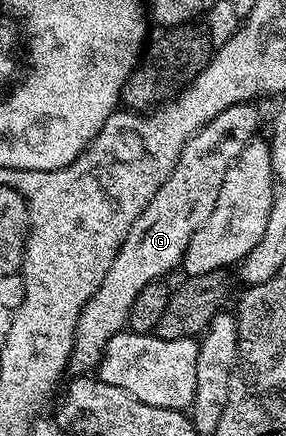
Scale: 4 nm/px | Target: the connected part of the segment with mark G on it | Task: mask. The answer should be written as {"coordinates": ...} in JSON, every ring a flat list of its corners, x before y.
{"coordinates":[[252,102,236,103,231,109,223,109,219,117,199,129,187,141,171,177,159,185,159,193,151,197,147,209,131,225,123,245,112,259,111,268,104,275,99,289,88,299,77,322,76,337,70,370,93,370,100,364,101,355,111,336,124,330,129,321,131,305,139,290,154,283,184,262,187,245,191,237,211,217,219,189,227,177,234,161,241,157,246,145,258,134,261,119]]}

